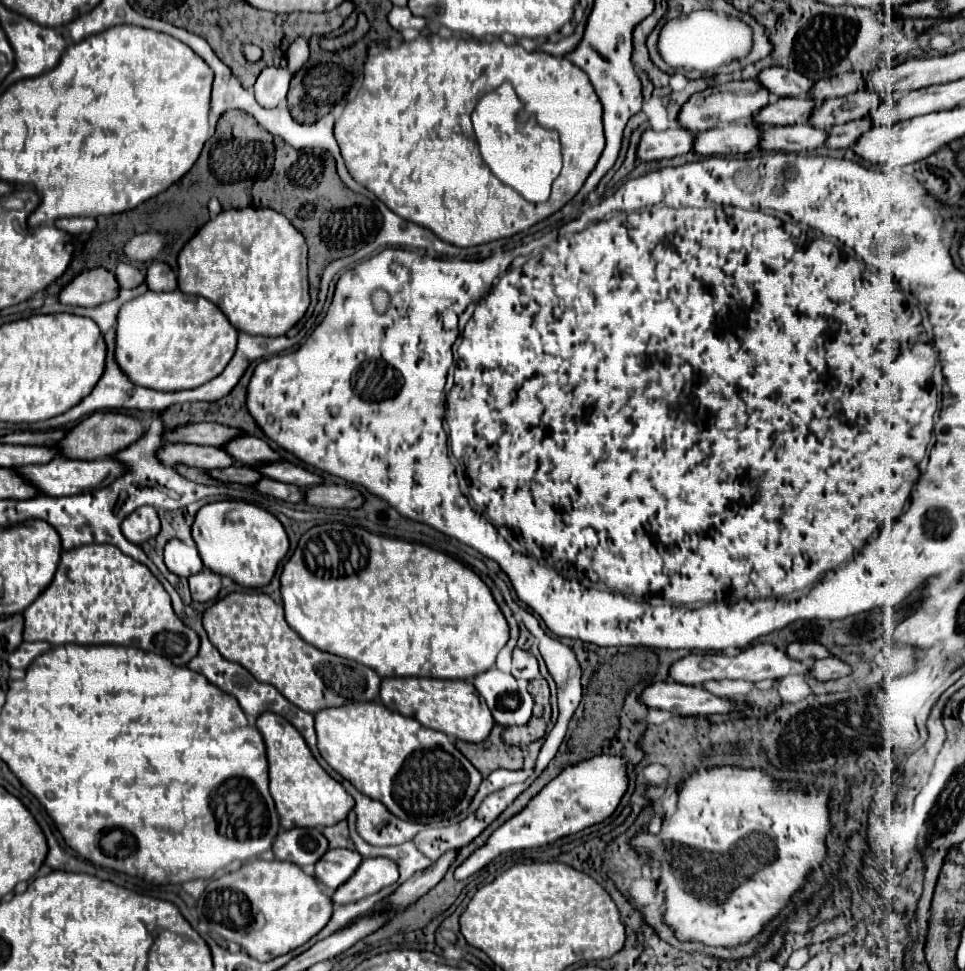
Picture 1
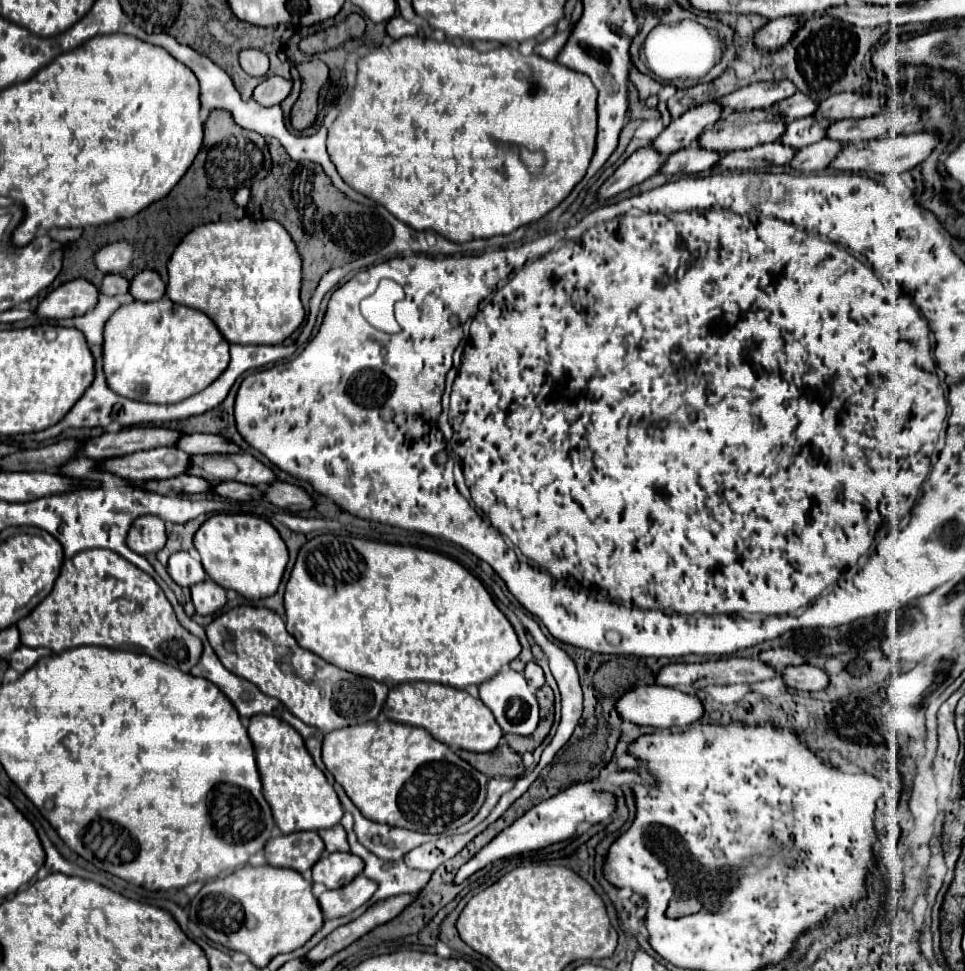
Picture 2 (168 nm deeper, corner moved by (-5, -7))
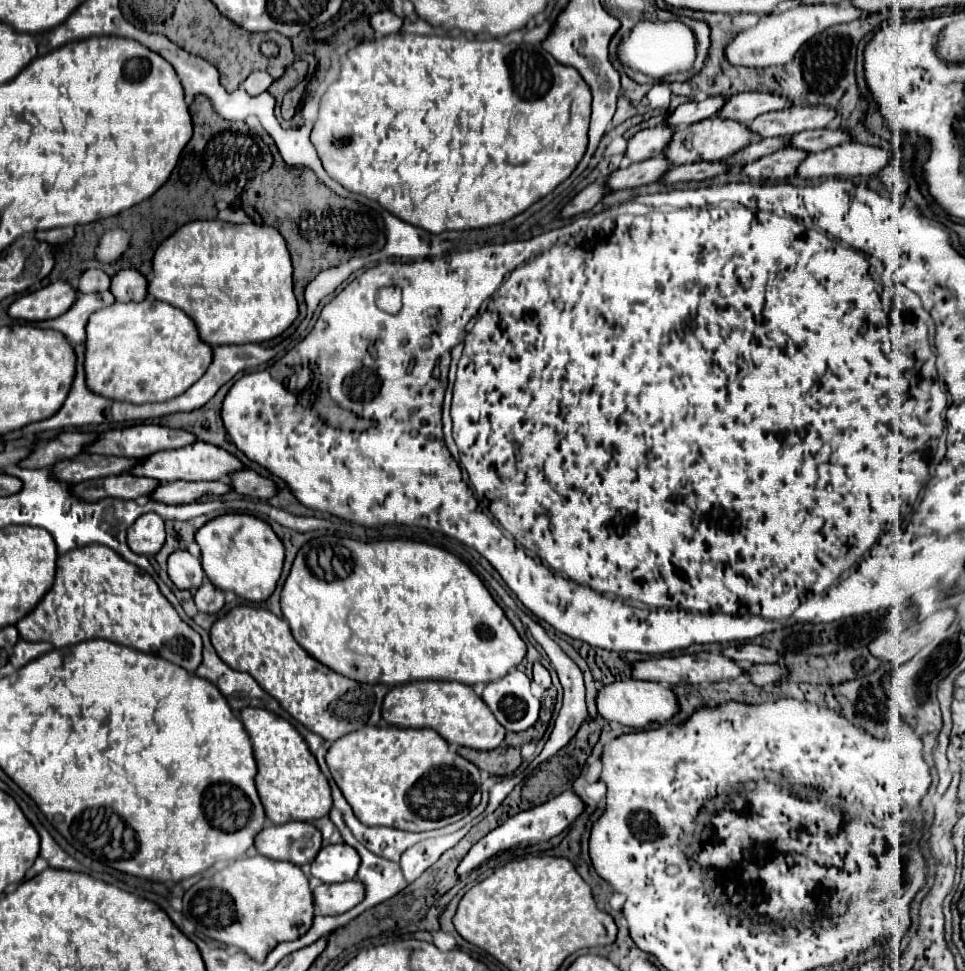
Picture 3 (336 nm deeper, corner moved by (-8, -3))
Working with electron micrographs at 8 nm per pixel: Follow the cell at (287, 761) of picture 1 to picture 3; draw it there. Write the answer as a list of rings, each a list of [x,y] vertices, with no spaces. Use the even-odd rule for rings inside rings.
[[[242,709],[242,723],[252,739],[254,757],[258,763],[256,789],[262,799],[266,817],[274,825],[282,825],[286,821],[312,821],[326,817],[332,809],[330,785],[302,735],[286,719],[274,715],[268,709]]]

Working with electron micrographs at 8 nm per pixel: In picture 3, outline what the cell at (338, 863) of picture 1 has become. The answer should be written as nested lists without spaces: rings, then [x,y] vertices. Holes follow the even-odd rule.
[[[346,843],[322,847],[310,865],[310,873],[324,883],[342,883],[356,877],[360,855]]]

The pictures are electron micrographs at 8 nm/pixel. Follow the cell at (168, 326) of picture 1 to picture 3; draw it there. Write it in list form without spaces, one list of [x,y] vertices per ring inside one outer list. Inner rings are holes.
[[[146,297],[140,303],[112,303],[110,307],[98,309],[88,317],[84,355],[86,385],[92,393],[106,399],[128,403],[156,403],[174,399],[204,375],[210,361],[212,347],[200,341],[192,319],[168,303]]]

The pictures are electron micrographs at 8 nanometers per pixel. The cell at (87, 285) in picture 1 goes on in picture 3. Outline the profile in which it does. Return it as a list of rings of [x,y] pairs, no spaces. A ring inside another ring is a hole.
[[[56,281],[10,303],[6,315],[12,319],[26,319],[26,321],[54,319],[66,313],[74,303],[74,299],[76,289],[64,281]]]

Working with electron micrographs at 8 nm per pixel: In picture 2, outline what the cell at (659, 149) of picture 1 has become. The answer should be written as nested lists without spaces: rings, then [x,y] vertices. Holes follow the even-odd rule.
[[[641,147],[637,149],[599,189],[599,197],[613,197],[637,183],[643,183],[647,177],[661,171],[667,155],[659,157],[655,147]]]

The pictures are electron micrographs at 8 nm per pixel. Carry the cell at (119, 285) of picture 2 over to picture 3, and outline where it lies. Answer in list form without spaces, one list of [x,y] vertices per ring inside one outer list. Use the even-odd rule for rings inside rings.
[[[88,269],[78,277],[76,291],[92,293],[92,291],[106,291],[108,287],[110,287],[110,277],[102,269]]]

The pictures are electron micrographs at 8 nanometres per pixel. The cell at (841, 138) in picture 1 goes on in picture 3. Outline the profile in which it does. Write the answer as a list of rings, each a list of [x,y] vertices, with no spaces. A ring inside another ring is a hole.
[[[784,147],[782,151],[776,151],[762,161],[754,161],[742,169],[742,173],[752,179],[752,181],[778,181],[778,179],[788,179],[794,175],[796,167],[800,165],[802,159],[808,155],[800,149]]]

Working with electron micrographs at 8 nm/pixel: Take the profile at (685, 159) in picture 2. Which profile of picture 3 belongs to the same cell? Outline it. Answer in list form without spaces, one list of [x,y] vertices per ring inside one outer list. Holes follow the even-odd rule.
[[[664,157],[632,163],[630,167],[620,167],[616,171],[612,171],[606,177],[604,187],[608,191],[618,191],[618,189],[634,189],[640,185],[648,185],[648,183],[658,181],[668,171],[668,167],[670,165],[666,163]]]

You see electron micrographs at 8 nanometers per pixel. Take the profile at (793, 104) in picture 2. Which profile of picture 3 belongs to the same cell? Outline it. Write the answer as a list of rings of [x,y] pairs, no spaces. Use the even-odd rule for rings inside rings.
[[[738,93],[726,99],[726,103],[722,105],[722,111],[718,111],[720,119],[730,119],[730,121],[738,121],[738,123],[750,123],[754,117],[768,113],[768,111],[778,111],[790,107],[790,101],[778,95],[770,95],[770,93]]]

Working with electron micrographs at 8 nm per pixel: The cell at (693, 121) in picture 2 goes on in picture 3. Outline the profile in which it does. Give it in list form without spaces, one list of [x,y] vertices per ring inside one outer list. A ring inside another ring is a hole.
[[[654,127],[654,129],[644,129],[638,131],[634,137],[628,139],[626,147],[626,157],[630,161],[646,161],[660,157],[662,151],[666,149],[666,143],[670,143],[670,135],[674,131],[670,127]]]

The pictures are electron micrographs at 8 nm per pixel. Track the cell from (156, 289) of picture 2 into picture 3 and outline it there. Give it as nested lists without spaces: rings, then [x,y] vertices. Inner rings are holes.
[[[122,269],[110,279],[110,293],[116,301],[144,301],[146,299],[146,279],[134,269]]]

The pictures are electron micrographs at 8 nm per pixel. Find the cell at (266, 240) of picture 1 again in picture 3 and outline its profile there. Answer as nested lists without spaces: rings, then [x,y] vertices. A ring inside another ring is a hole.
[[[210,219],[210,221],[192,221],[182,225],[180,229],[176,229],[154,253],[152,259],[152,271],[154,277],[148,281],[148,295],[156,301],[164,301],[174,305],[176,309],[182,309],[190,319],[194,319],[194,325],[198,327],[198,335],[204,343],[210,343],[210,347],[216,345],[242,345],[242,343],[262,343],[268,339],[274,339],[276,335],[280,335],[282,331],[286,331],[294,319],[298,317],[298,303],[292,291],[292,261],[290,261],[290,253],[286,249],[286,241],[284,237],[268,225],[256,225],[256,223],[248,223],[248,225],[234,225],[234,223],[224,223],[220,219]]]

